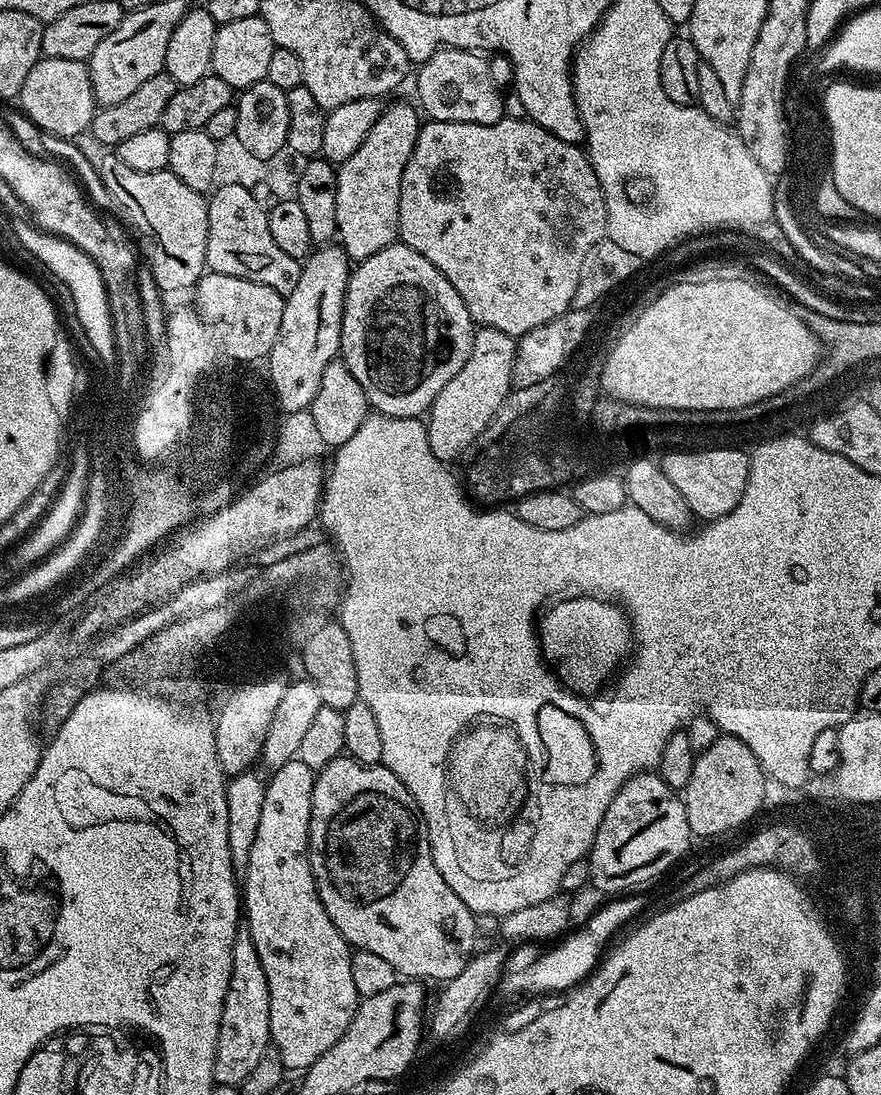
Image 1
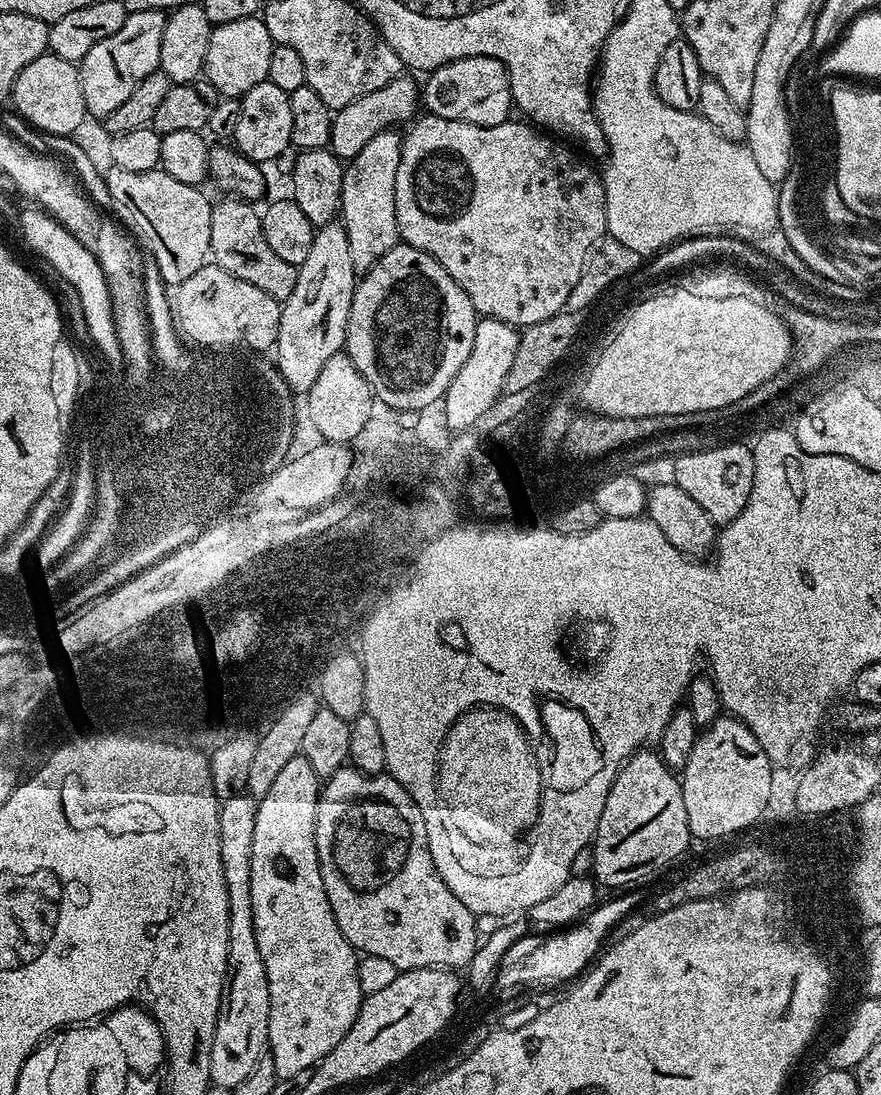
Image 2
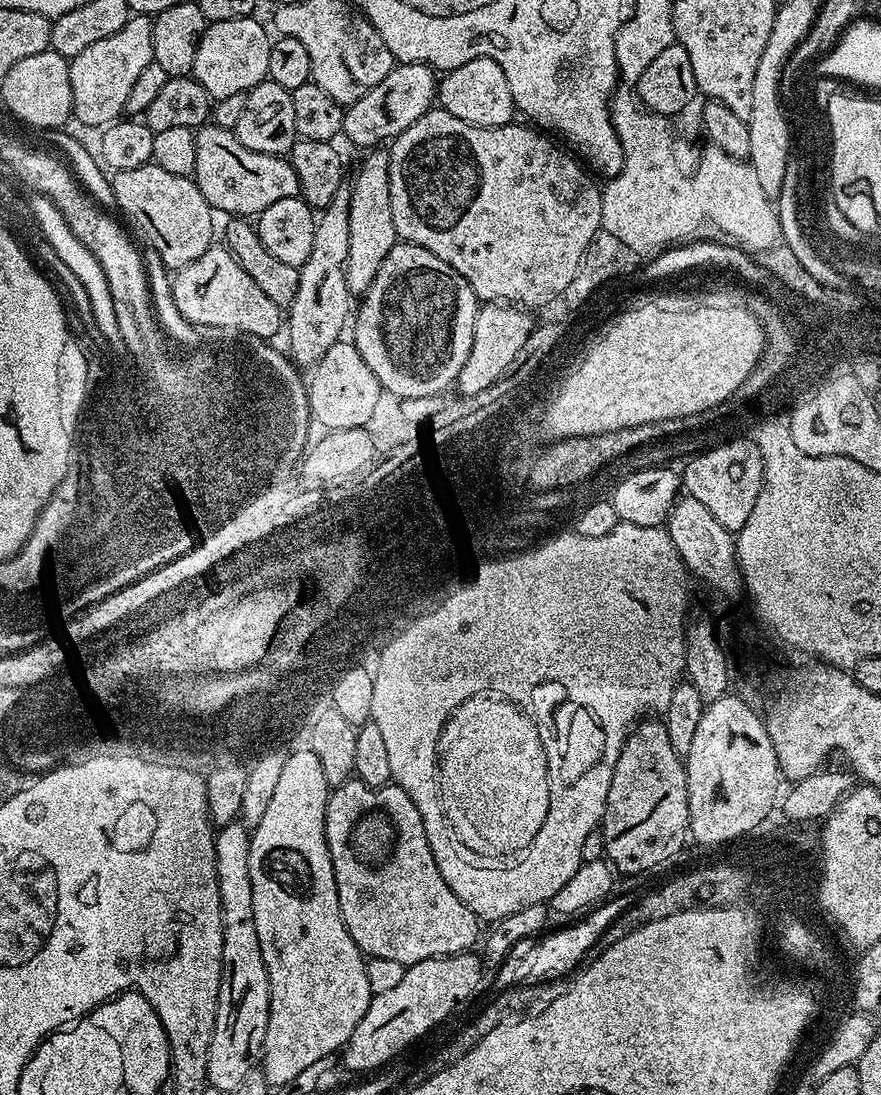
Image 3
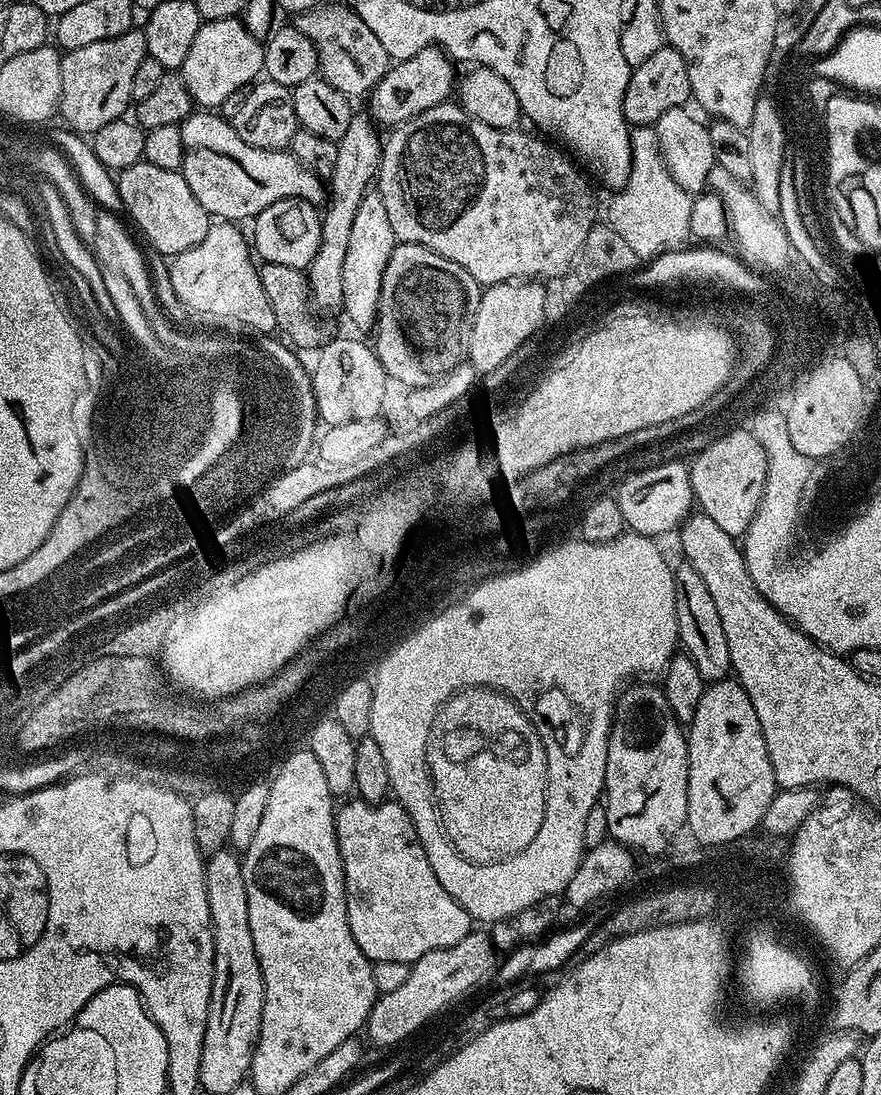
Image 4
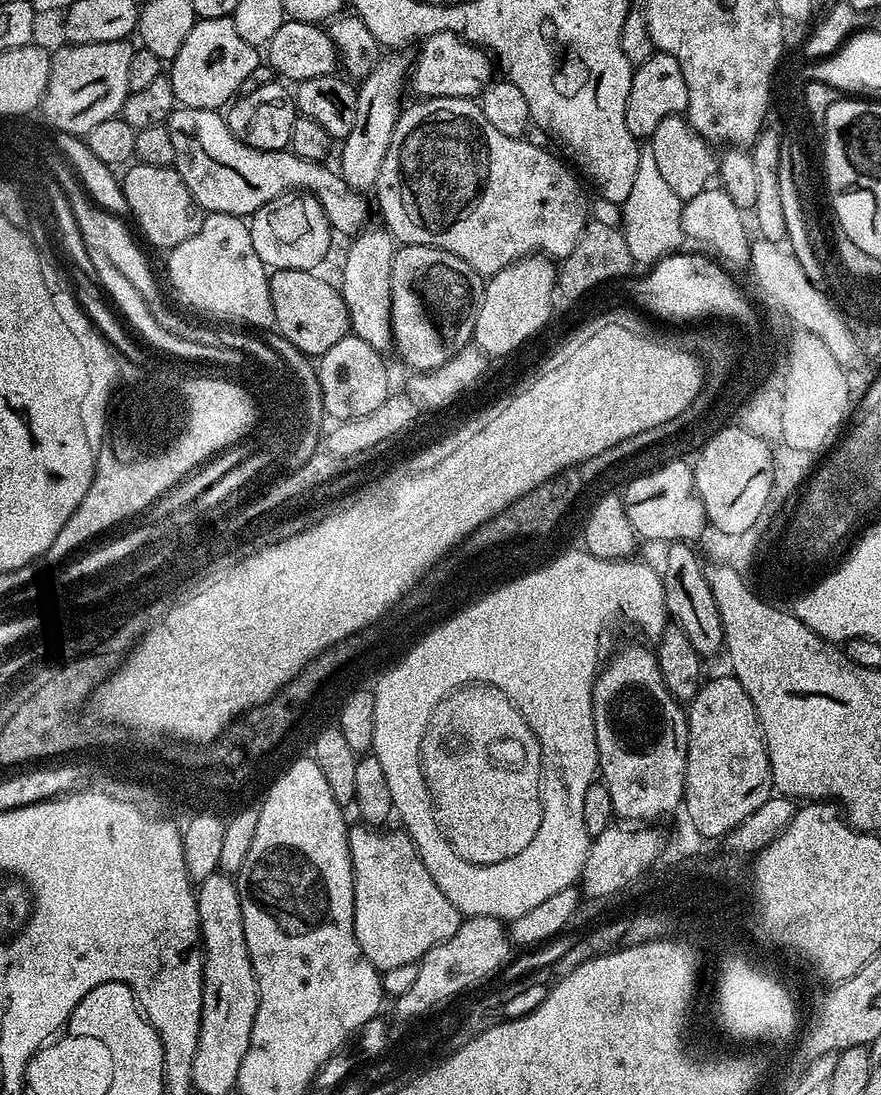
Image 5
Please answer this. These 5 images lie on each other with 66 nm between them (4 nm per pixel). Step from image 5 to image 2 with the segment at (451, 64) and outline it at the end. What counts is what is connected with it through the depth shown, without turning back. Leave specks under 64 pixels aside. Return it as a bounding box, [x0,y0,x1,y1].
[330,74,422,162]

